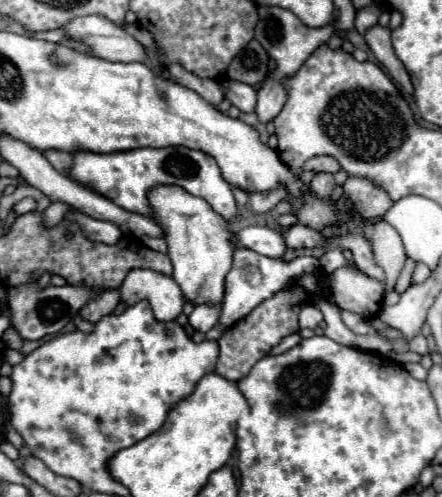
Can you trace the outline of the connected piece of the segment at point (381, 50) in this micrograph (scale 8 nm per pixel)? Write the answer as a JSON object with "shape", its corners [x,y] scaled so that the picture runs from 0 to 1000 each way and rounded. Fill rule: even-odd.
{"shape":[[[848,48],[839,52],[826,68],[826,85],[839,97],[839,105],[848,109],[848,117],[871,133],[871,141],[880,145],[885,157],[894,157],[894,165],[903,165],[912,173],[912,181],[921,181],[925,189],[934,189],[934,169],[930,157],[921,149],[921,141],[912,137],[907,121],[894,113],[889,97],[885,97],[885,60]]]}

